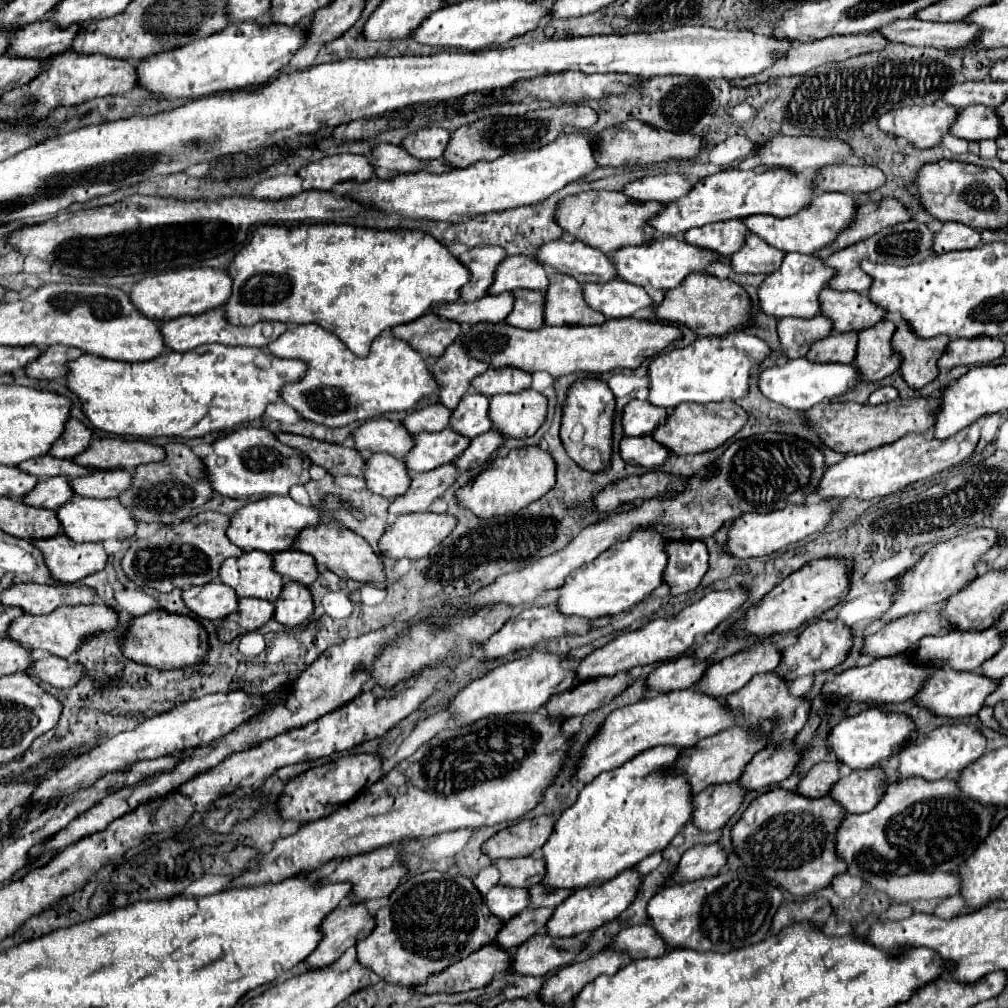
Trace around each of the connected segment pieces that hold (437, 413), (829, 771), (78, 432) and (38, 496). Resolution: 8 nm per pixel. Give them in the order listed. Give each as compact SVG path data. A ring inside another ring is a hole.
M428 404L428 406L422 406L414 412L410 412L402 420L402 424L412 436L420 434L420 432L440 432L448 426L450 414L452 412L448 408L444 408L442 404Z
M820 762L816 764L808 776L800 782L798 792L808 796L808 798L820 798L820 796L828 796L828 792L832 790L832 786L840 780L840 762Z
M70 418L66 424L64 424L64 434L54 442L54 452L48 452L48 454L54 454L56 458L74 458L76 454L80 454L80 452L84 452L84 448L88 448L88 444L90 444L90 440L92 440L92 432L88 430L88 428L84 428L84 424L80 422L80 420L76 420L76 418Z
M54 476L54 478L38 480L38 484L22 498L22 504L56 510L60 508L60 504L68 502L72 496L74 494L72 494L72 488L68 488L68 478Z

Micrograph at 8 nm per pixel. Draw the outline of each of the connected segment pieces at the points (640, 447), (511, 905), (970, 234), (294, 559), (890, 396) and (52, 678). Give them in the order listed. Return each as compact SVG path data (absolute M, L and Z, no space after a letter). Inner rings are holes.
M638 436L638 438L622 438L620 442L620 456L626 464L642 466L642 468L658 468L670 456L666 448L660 448L652 436Z
M504 884L494 886L486 894L486 904L494 916L500 920L510 920L512 916L520 914L522 910L528 908L528 890L526 888L510 888Z
M946 222L942 224L940 232L936 232L932 240L932 250L936 254L944 254L950 250L966 250L976 248L980 244L980 232L960 224L960 222Z
M284 550L272 554L272 566L280 576L296 580L304 586L312 584L318 578L316 562L312 562L310 556L304 556L302 552L296 550Z
M884 386L884 388L878 388L872 392L868 404L876 406L876 404L884 404L884 402L890 402L890 400L896 400L898 398L898 390L892 388L892 386Z
M46 656L42 660L34 660L30 664L32 674L54 686L54 688L72 688L72 684L76 684L78 676L82 676L82 668L76 662L68 662L64 658L56 658L56 656Z

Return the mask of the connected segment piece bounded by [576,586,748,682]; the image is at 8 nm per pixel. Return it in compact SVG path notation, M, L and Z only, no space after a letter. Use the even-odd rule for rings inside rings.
M744 586L730 588L730 590L712 590L706 596L702 596L698 602L680 610L678 614L670 618L656 618L646 626L634 632L624 632L616 636L612 642L608 642L606 646L594 650L590 656L578 662L576 666L578 680L584 682L584 680L592 680L592 676L614 676L620 670L632 670L636 666L648 666L654 662L672 660L684 654L686 650L690 650L698 636L710 634L720 622L728 620L746 600L748 600L748 588Z

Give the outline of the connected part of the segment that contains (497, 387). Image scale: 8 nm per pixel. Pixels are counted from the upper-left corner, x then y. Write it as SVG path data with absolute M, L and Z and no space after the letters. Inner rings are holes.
M488 368L484 374L472 380L472 388L482 396L492 398L496 394L514 394L528 390L530 382L532 376L526 372L516 372L516 368L504 368L504 372L496 372Z

